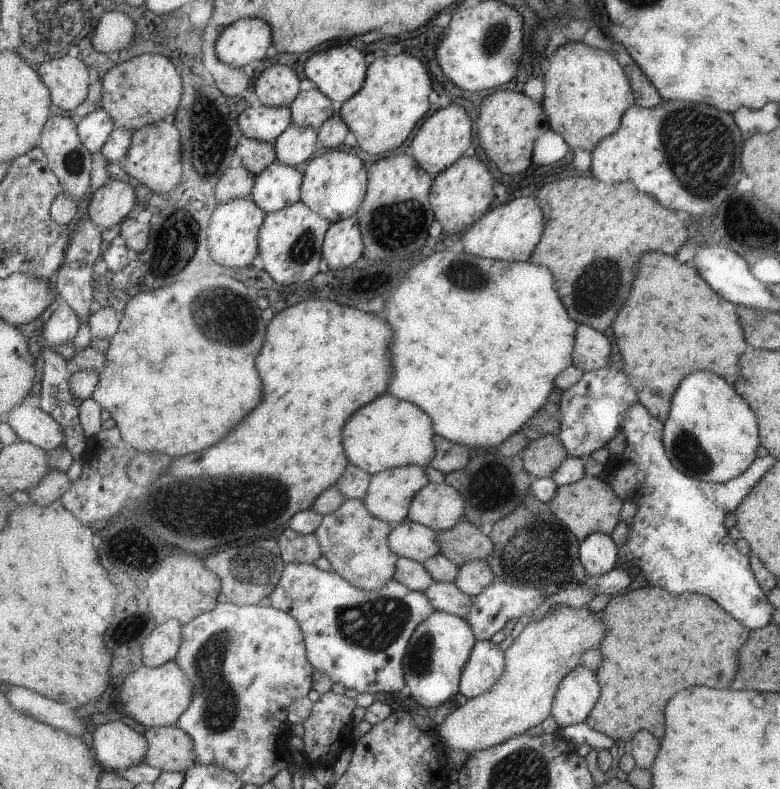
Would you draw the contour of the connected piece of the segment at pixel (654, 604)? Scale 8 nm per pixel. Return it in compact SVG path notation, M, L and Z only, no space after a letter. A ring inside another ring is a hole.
M663 588L621 591L611 596L601 618L609 626L599 646L605 658L595 672L603 682L603 694L585 722L592 730L626 745L639 730L661 739L665 700L681 688L695 684L727 688L737 668L737 650L748 636L748 629L735 622L713 599L697 594L671 596ZM619 658L623 658L623 672L619 672ZM607 688L609 694L613 692L609 698L613 702L605 698Z

